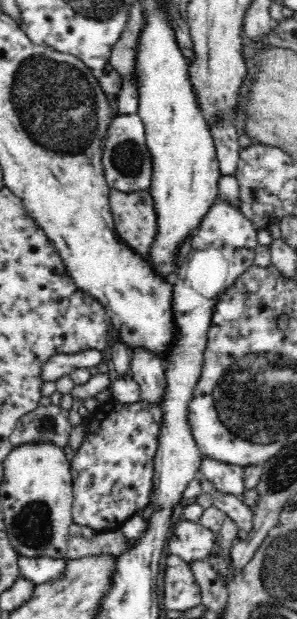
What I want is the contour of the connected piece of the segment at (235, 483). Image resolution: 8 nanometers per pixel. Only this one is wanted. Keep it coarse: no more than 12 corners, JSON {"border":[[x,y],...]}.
{"border":[[204,459],[199,470],[225,494],[245,492],[243,467]]}

